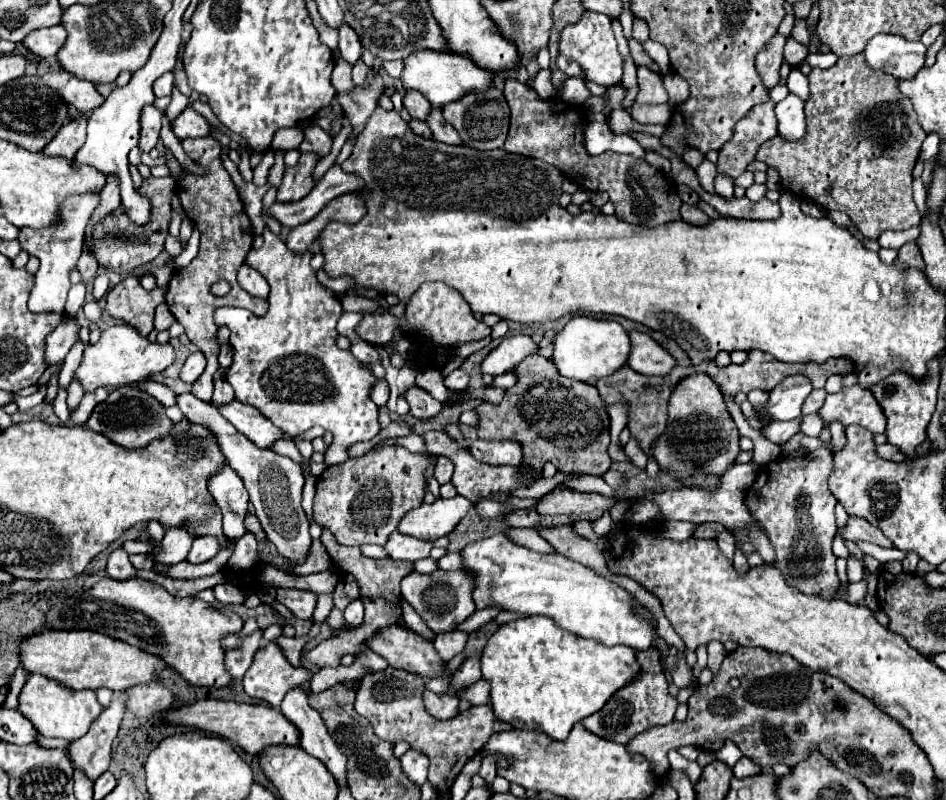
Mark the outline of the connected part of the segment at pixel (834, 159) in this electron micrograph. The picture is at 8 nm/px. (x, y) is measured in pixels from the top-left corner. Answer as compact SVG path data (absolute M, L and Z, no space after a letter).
M863 54L839 58L839 62L827 70L813 68L807 78L811 100L805 106L805 138L787 142L781 136L775 136L759 148L757 160L779 172L783 190L791 192L799 200L815 202L825 210L845 212L855 228L869 240L877 240L881 232L887 230L907 230L919 224L921 216L911 192L911 170L919 158L919 150L927 134L917 122L911 100L899 92L897 78L869 68Z

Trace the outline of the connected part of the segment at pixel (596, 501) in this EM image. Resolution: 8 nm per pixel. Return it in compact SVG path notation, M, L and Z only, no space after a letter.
M557 486L553 492L545 494L541 502L537 504L539 514L583 514L583 512L593 512L593 510L603 510L609 512L615 504L614 499L601 496L601 494L583 494L583 492L573 492L563 486Z

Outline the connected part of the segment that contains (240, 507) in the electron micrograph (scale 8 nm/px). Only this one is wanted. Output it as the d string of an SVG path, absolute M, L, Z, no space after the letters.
M227 466L225 470L219 470L209 480L209 492L223 512L225 536L231 540L243 538L247 532L245 516L247 516L247 504L249 504L249 496L243 486L243 480Z

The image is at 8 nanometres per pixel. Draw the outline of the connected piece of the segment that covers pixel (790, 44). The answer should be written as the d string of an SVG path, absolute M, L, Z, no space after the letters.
M789 38L787 40L787 44L785 44L785 52L783 52L783 60L785 60L785 64L789 64L791 68L797 68L805 58L807 58L807 48L803 46L803 44L799 44L799 42L795 42L793 38Z

